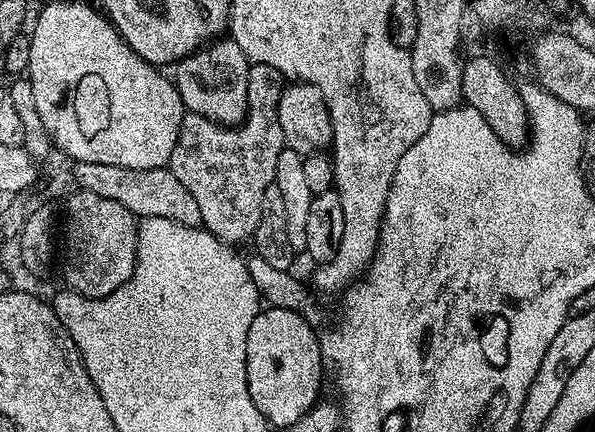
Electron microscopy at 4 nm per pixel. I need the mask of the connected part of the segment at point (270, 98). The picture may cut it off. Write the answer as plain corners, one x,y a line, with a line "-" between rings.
251,64
247,119
243,123
224,126
205,122
201,114
183,113
177,146
173,146
169,167
181,186
185,186
185,190
189,190
197,201
203,219
202,227
225,244
239,246
242,240
250,241
257,230
257,222
261,222
261,202
265,198
265,190
269,190
269,186
275,182
277,158
281,158
281,150
285,147
281,122
277,118
277,106
284,87
285,78
273,66

